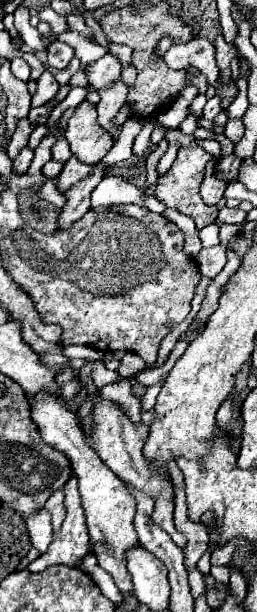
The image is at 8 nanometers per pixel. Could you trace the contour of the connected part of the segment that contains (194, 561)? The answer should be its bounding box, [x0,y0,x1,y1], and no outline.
[170,461,208,569]

